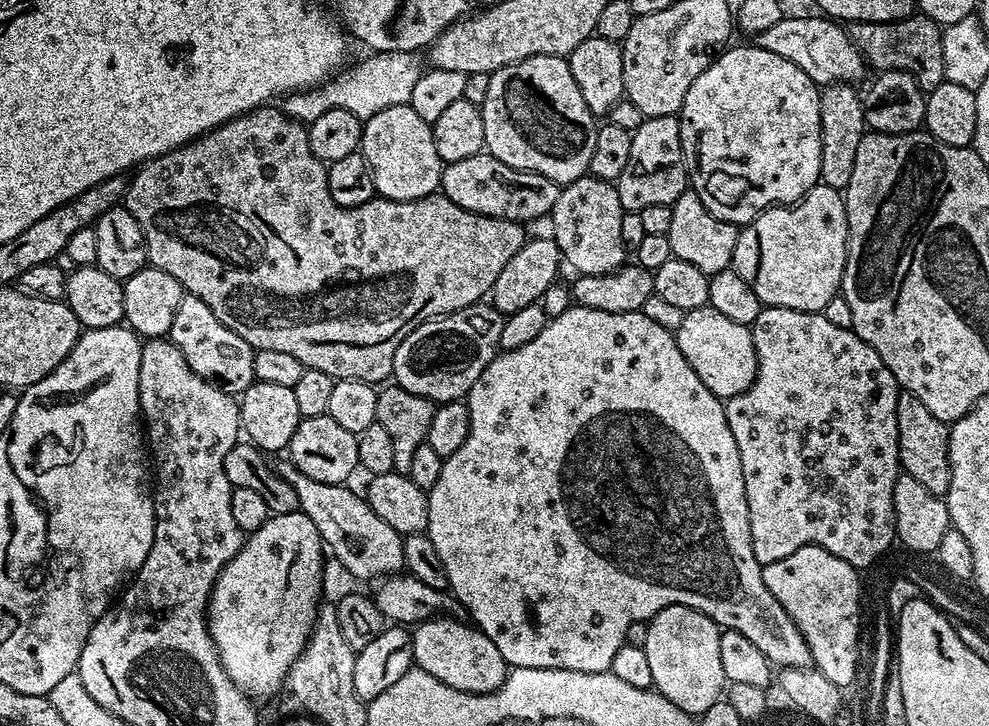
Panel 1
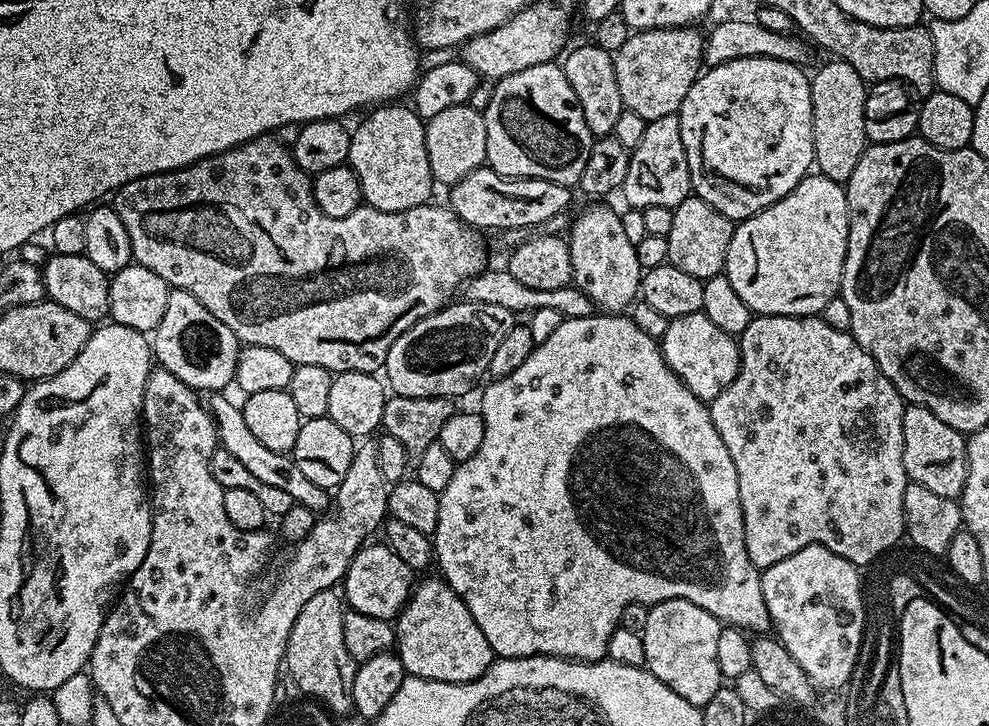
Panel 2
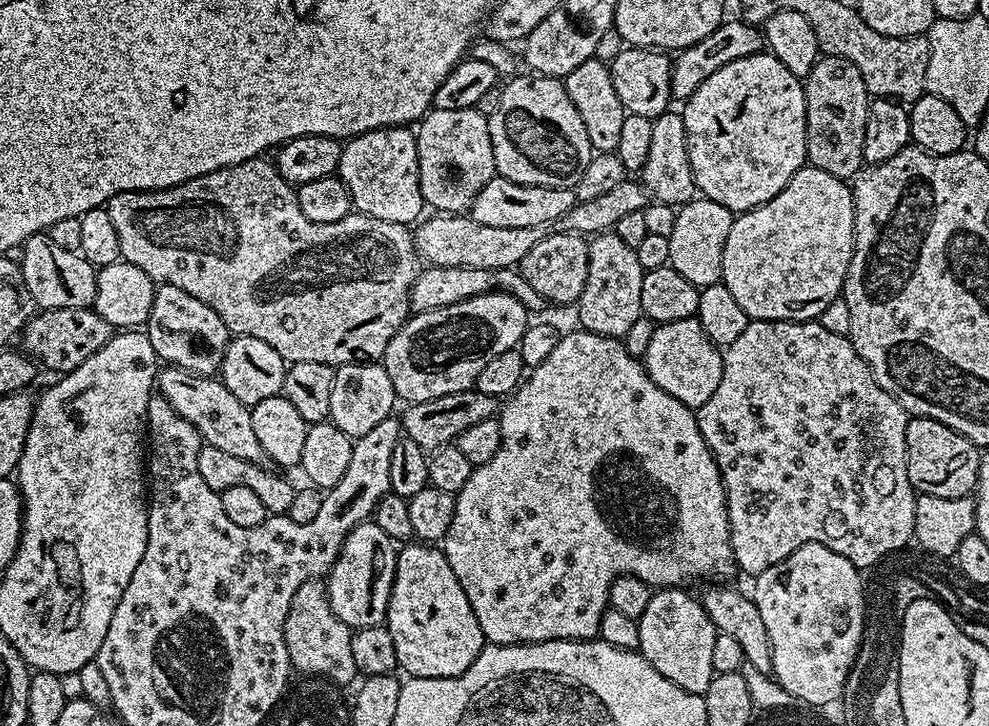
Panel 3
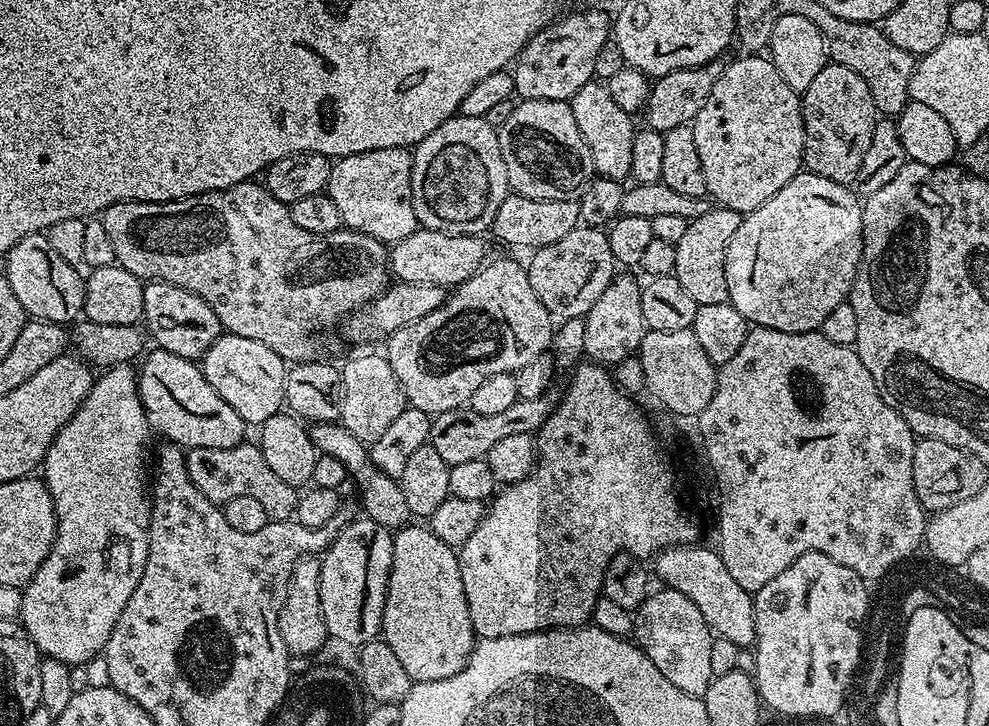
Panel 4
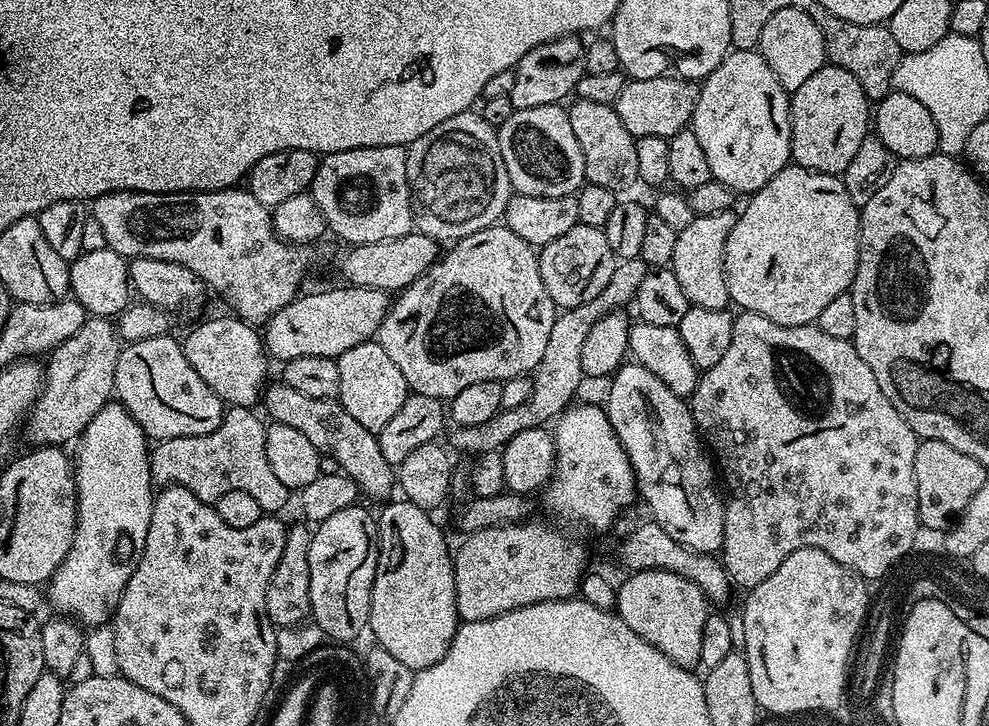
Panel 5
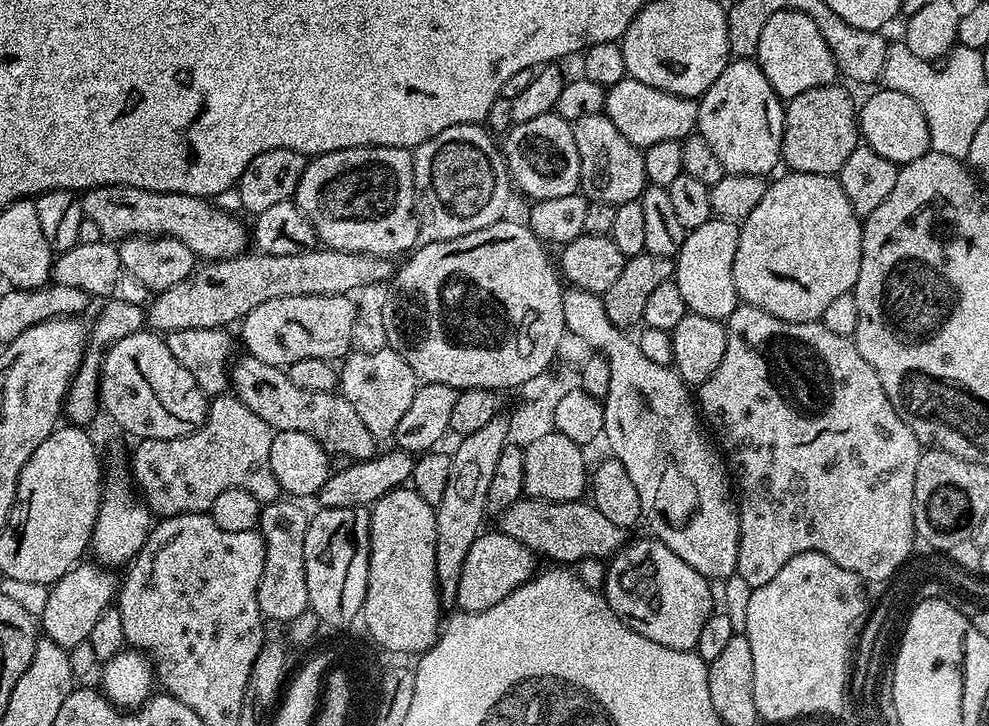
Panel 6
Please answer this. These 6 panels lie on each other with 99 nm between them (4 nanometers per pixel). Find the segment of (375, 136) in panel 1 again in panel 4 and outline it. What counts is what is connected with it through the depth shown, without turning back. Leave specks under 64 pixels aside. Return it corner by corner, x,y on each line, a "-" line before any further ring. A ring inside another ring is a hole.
383,147
383,148
369,148
364,152
351,152
349,156
341,156
332,160
332,169
328,175
327,193
328,197
334,202
334,206
338,206
338,214
341,221
354,232
364,232
368,236
375,237
381,242
395,242
406,238
406,234
416,231
418,225
416,222
416,215
414,214
414,206
412,205
412,187
410,186
410,178
412,177
412,154
407,147

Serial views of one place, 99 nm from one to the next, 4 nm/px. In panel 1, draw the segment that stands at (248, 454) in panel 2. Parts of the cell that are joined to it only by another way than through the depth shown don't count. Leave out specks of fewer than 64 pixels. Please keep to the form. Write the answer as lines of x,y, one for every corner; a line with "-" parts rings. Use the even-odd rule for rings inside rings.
284,458
281,464
275,465
277,474
286,478
294,486
298,494
300,511
304,512
318,526
318,534
327,551
336,555
336,560
356,580
379,581
386,576
397,575
404,568
402,546
404,536
394,526
389,526
374,514
367,499
348,489
347,483
331,484
330,482
314,482
314,478
306,478
296,469
291,459

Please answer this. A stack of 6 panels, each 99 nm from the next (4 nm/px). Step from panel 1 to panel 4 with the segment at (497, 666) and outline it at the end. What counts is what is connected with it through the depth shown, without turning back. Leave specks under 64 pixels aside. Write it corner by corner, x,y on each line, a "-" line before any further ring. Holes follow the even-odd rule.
408,522
395,529
380,630
398,662
402,662
402,670
410,674
413,682
441,680
457,673
464,668
472,645
478,639
470,622
466,590
462,590
457,549
442,542
442,538
423,523

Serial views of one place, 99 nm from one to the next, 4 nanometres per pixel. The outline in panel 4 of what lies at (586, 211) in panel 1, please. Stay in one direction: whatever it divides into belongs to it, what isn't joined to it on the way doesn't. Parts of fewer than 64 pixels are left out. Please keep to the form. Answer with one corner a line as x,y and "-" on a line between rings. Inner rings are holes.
632,276
611,277
601,294
587,312
582,316
584,322
583,355
589,361
602,366
616,366
625,360
639,345
642,333
645,331
642,318
642,298
640,297
640,280

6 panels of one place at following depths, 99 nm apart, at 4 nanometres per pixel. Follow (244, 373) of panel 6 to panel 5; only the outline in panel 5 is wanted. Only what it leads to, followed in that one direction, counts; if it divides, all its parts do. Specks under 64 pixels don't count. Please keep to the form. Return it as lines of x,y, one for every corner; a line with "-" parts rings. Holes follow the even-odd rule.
277,382
269,383
265,387
262,393
262,408
268,411
269,421
294,426
294,430
306,434
306,438
314,442
321,456
338,458
340,471
356,483
361,497
369,496
372,500
384,502
393,495
394,465
386,462
386,454
382,454
377,433
366,430
366,426
361,426
352,415
346,414
339,399
310,398
299,390
294,390
294,386

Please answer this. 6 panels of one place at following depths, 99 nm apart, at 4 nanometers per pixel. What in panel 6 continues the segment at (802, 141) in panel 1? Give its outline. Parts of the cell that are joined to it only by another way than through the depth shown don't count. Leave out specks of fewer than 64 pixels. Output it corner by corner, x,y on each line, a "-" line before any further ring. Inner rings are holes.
752,58
733,59
699,97
699,135
710,142
725,173
767,177
781,163
785,101
766,82
759,64

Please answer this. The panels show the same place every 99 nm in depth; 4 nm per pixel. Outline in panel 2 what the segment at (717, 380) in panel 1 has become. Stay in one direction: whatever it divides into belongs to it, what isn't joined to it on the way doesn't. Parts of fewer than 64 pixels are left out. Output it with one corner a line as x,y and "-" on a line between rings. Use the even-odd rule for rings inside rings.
703,310
694,314
671,317
666,326
666,334
659,337
658,343
670,370
674,370
674,374
678,374
680,381
692,394
705,402
718,398
718,394
722,394
722,390
726,386
730,386
730,382
734,382
740,369
740,346
737,337
731,336
729,332
722,330
719,326
714,326
714,322
710,322
710,318
706,318

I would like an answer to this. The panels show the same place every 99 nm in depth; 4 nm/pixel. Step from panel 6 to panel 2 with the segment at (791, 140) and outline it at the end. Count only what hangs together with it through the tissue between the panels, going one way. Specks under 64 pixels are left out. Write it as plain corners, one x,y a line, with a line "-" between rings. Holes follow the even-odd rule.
832,58
829,61
829,64
822,65
816,73
813,71
810,76
810,83
812,85
810,98
812,99
812,133
814,134
814,168
819,175
830,178
839,184
847,185
850,174
854,174
854,166
858,166
858,158
862,158
864,149
868,144
868,139
866,138
866,118
864,117
864,103
868,94
866,91
866,81
858,74
858,70
854,70
854,66
850,66
845,60

